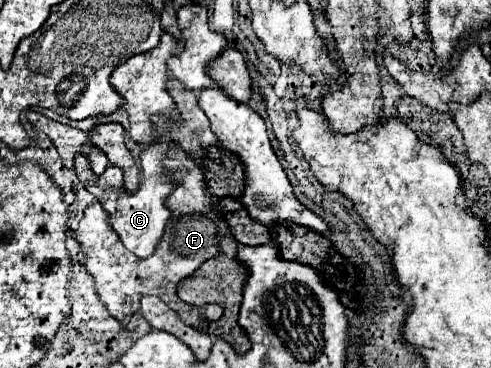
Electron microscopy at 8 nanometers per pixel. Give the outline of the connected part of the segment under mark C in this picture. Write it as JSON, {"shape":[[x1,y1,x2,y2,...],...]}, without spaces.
{"shape":[[152,149,144,151,142,183,140,183,140,189,136,193,128,193,124,189,124,173,122,173,120,167,108,165,102,175,94,175,92,169,90,169,90,161,82,153,78,153,76,159,74,159,74,169,76,169,80,181,84,183,84,187,90,193,94,193,94,197,110,213,112,229,118,233,124,247,140,259,154,253,154,249,156,249,156,245,158,245,158,241,164,233,164,225,170,219,170,209,166,207,166,199,172,193,172,189,176,187,176,181,172,179,172,173,162,163,164,155,166,153,158,153,158,149,156,151,152,151]]}

